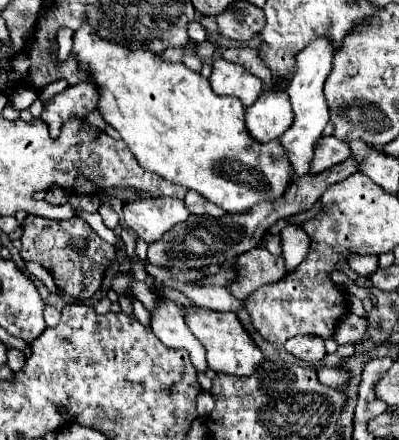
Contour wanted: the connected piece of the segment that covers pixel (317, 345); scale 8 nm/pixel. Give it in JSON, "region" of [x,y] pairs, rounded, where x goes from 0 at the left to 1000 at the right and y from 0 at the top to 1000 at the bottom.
{"region":[[[734,764],[714,777],[714,795],[764,823],[799,823],[815,814],[810,768],[789,764]]]}

